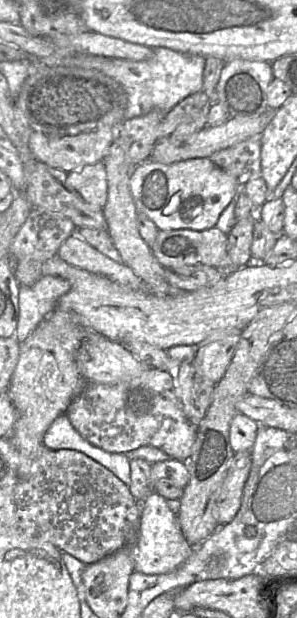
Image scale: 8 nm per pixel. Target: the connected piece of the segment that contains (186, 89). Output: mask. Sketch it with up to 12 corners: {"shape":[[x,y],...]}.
{"shape":[[154,48],[143,61],[107,58],[125,120],[168,113],[202,91],[205,58]]}

